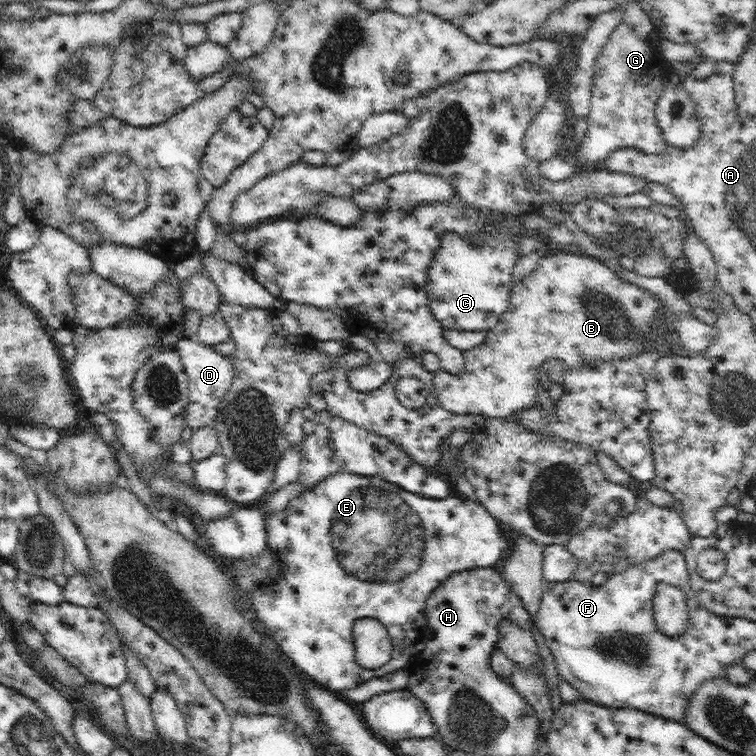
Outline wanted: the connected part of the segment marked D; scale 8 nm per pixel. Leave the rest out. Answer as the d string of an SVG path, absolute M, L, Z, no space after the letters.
M180 339L176 342L175 348L180 353L180 358L189 380L189 404L186 406L184 414L186 425L192 427L192 432L206 425L214 425L217 418L218 405L222 402L232 384L232 380L234 380L234 363L232 363L232 359L224 354L220 354L214 347L203 345L199 340L194 339Z

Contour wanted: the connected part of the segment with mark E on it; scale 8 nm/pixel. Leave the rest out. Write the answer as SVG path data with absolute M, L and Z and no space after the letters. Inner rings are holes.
M348 472L335 473L332 476L317 482L313 488L306 489L297 497L293 498L282 511L277 511L265 517L265 527L267 532L266 548L255 557L245 559L234 559L232 564L232 574L239 591L245 592L246 598L251 600L254 617L263 623L267 628L274 644L284 654L294 666L298 666L306 677L314 682L322 684L322 687L330 688L330 691L337 694L350 691L367 684L374 678L388 676L394 670L408 668L410 658L414 655L421 643L422 630L426 625L426 602L430 594L452 574L462 572L462 570L472 570L474 568L492 567L498 560L506 558L510 552L510 537L506 527L494 518L486 507L479 501L472 499L450 498L428 498L421 494L416 494L403 488L397 487L394 483L386 482L382 478L374 475L360 475ZM359 618L377 618L388 631L393 644L393 654L387 664L381 668L370 670L358 665L355 659L355 648L353 641L353 624Z

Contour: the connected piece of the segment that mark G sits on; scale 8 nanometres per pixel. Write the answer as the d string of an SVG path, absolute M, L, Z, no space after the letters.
M623 22L612 30L598 55L593 64L591 105L586 118L588 128L577 151L582 164L606 159L610 153L620 149L664 154L669 144L658 125L655 108L672 66L662 56L658 41L642 39L634 27Z

